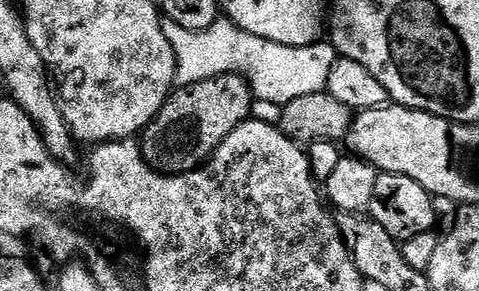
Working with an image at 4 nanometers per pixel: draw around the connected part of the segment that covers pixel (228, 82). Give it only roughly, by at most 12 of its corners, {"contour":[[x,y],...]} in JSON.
{"contour":[[237,74],[178,87],[141,135],[161,174],[198,170],[252,117]]}

